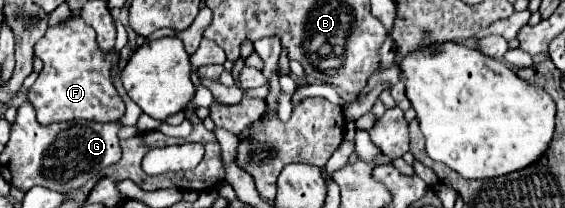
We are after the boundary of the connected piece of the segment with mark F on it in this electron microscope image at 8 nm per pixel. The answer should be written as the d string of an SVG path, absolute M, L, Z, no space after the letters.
M80 16L48 28L48 32L34 46L34 54L44 62L44 68L38 74L38 80L34 82L34 86L28 90L28 102L34 106L36 118L42 126L48 126L54 122L78 120L78 118L92 120L92 122L114 122L124 116L124 100L116 92L112 84L112 76L110 76L112 66L118 62L118 54L114 48L104 52L96 42L94 30L86 22L82 22Z

